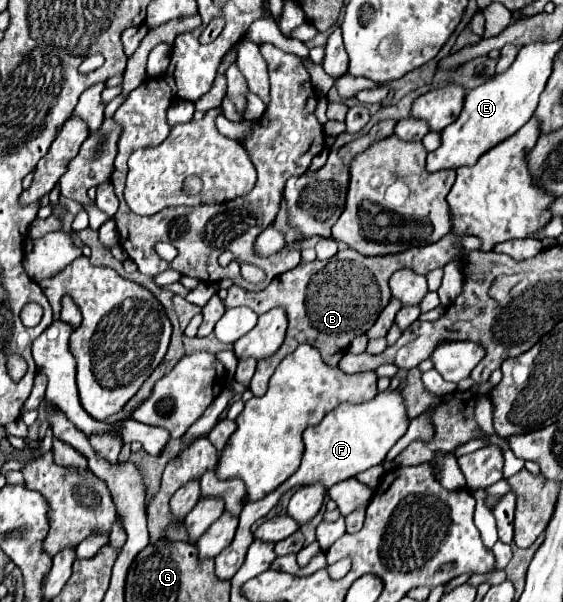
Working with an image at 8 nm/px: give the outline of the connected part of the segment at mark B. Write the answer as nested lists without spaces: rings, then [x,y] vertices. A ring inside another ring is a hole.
[[[453,231],[447,233],[439,243],[431,243],[427,247],[415,247],[411,251],[403,251],[399,255],[383,255],[383,257],[365,257],[357,253],[355,249],[343,249],[337,251],[333,259],[325,261],[313,261],[313,263],[299,263],[295,269],[275,277],[271,285],[263,291],[251,293],[245,291],[237,285],[229,287],[229,295],[225,299],[225,309],[229,305],[247,305],[255,313],[265,313],[273,307],[283,307],[287,317],[289,317],[289,327],[287,327],[287,337],[279,351],[271,355],[265,361],[257,363],[257,371],[251,379],[249,389],[253,391],[255,397],[265,395],[269,377],[277,369],[277,365],[297,349],[301,343],[309,343],[319,349],[323,361],[329,367],[337,367],[341,357],[347,353],[349,343],[357,337],[369,331],[383,311],[387,307],[389,299],[389,277],[399,271],[399,269],[411,269],[415,273],[427,275],[429,271],[437,267],[445,267],[451,261],[451,255],[455,251],[461,251],[461,243],[457,243],[461,235],[455,235]],[[375,281],[379,289],[375,289]]]

